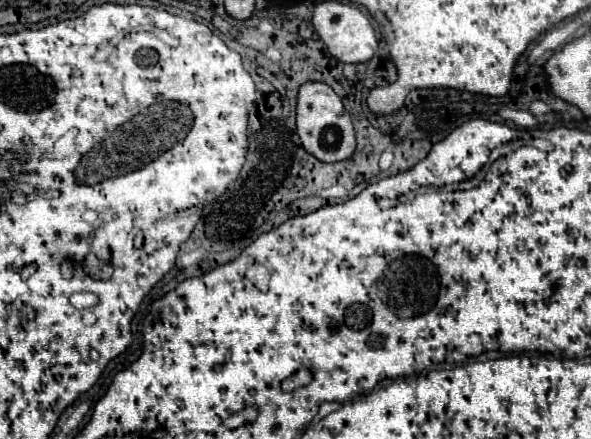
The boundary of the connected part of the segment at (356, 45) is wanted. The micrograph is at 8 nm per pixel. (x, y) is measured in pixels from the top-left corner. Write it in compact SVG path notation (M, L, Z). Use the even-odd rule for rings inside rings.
M342 1L320 3L314 9L312 23L314 23L314 29L320 35L320 39L326 43L330 55L342 63L364 63L368 59L372 59L374 51L378 49L378 41L376 41L370 21L364 17L364 13L360 9L346 5Z

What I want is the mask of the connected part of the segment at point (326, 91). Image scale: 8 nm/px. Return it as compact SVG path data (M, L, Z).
M308 81L300 87L298 105L296 105L296 127L302 147L320 161L334 163L348 159L356 147L356 135L352 127L350 113L342 105L342 99L334 93L334 89L326 83Z

